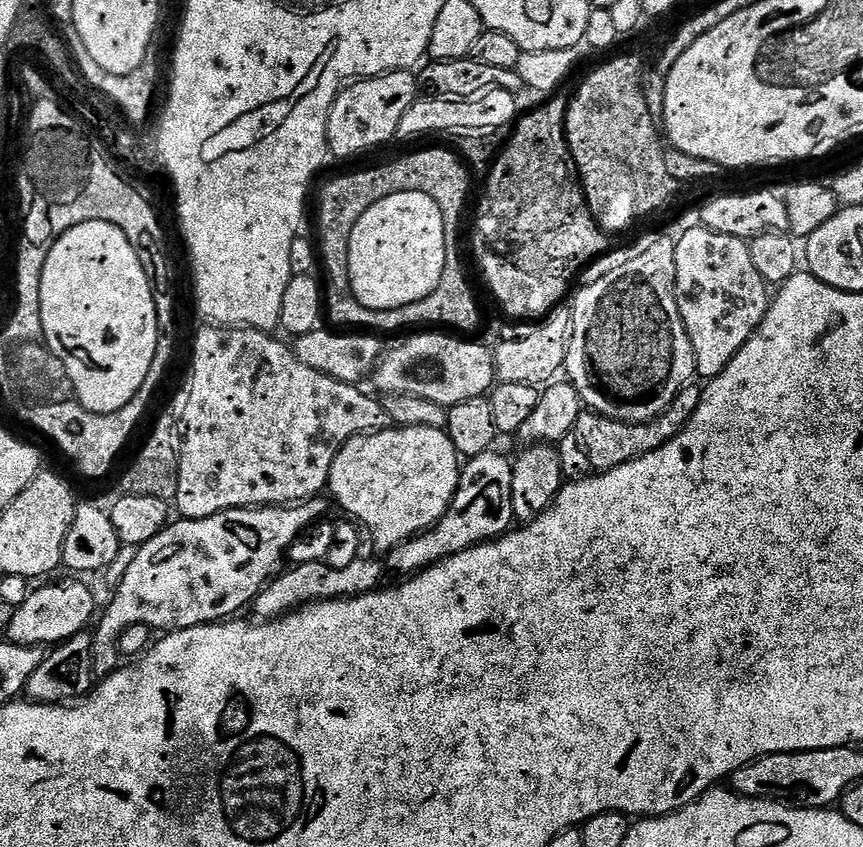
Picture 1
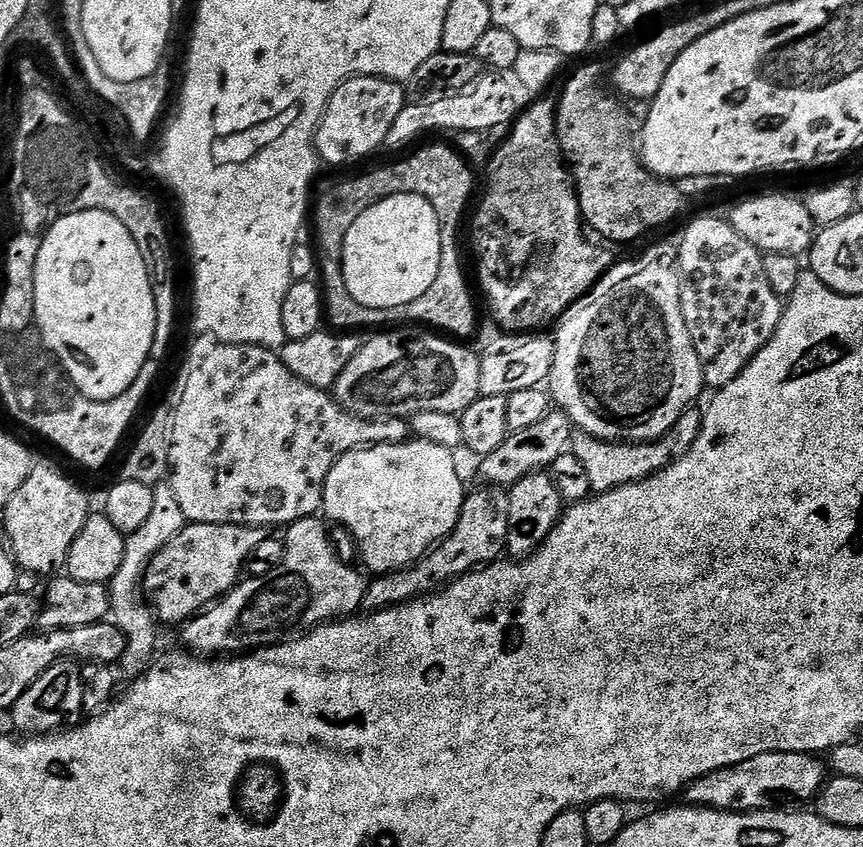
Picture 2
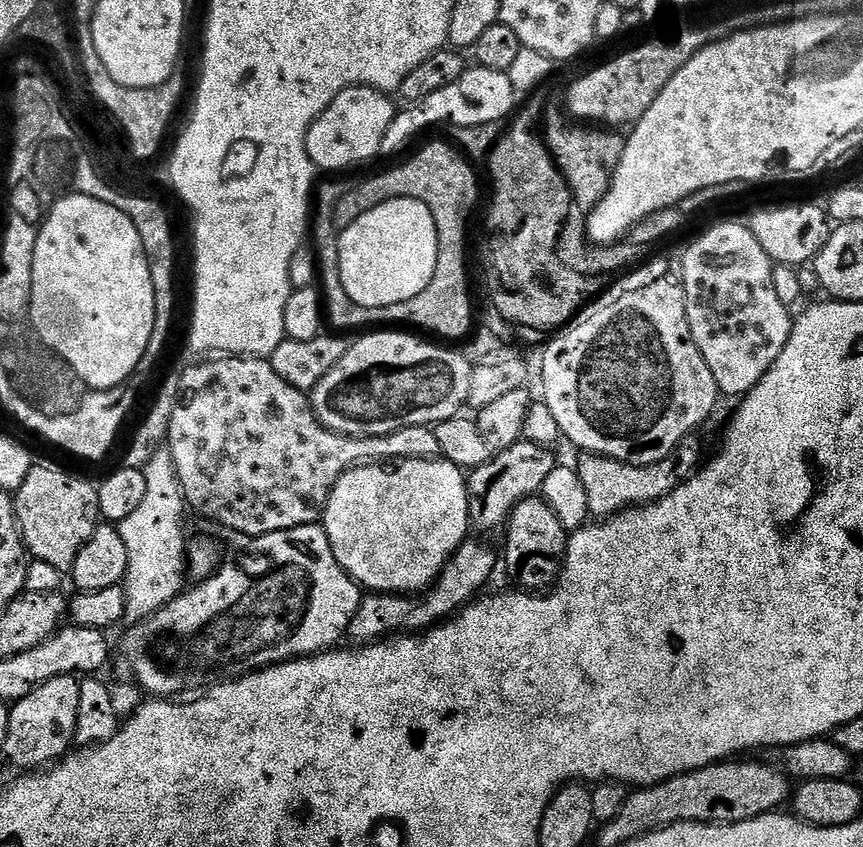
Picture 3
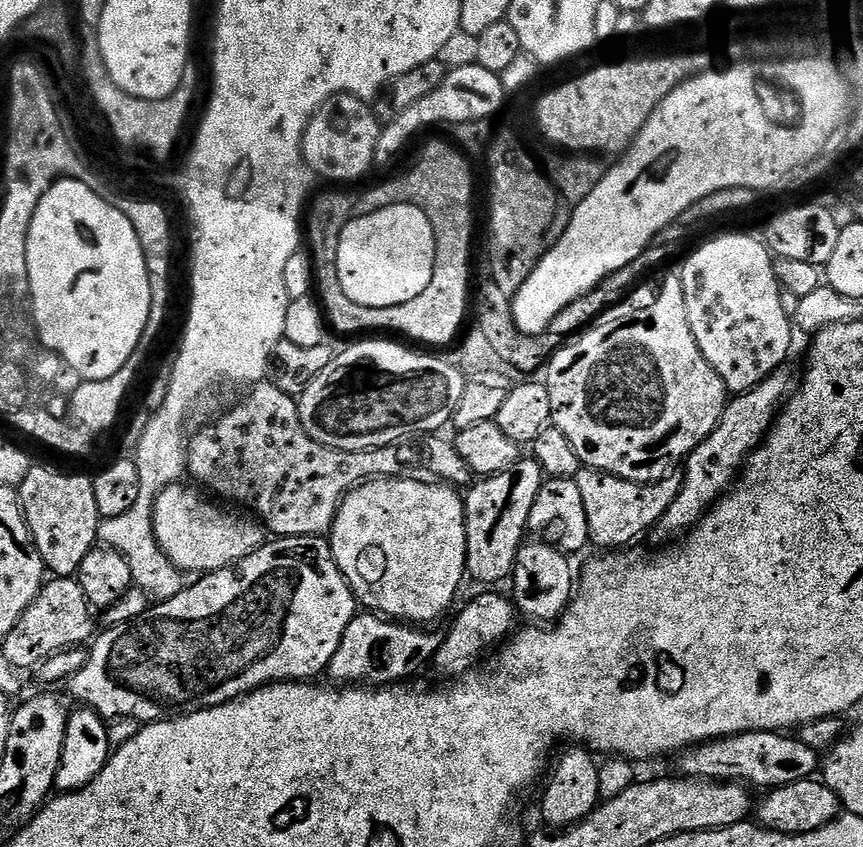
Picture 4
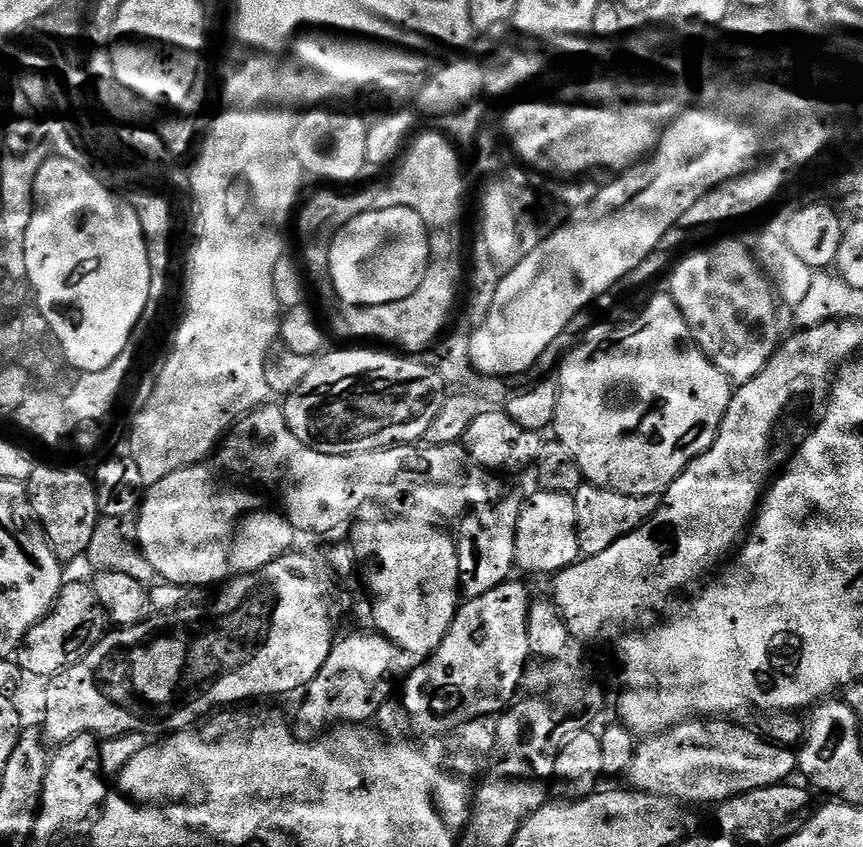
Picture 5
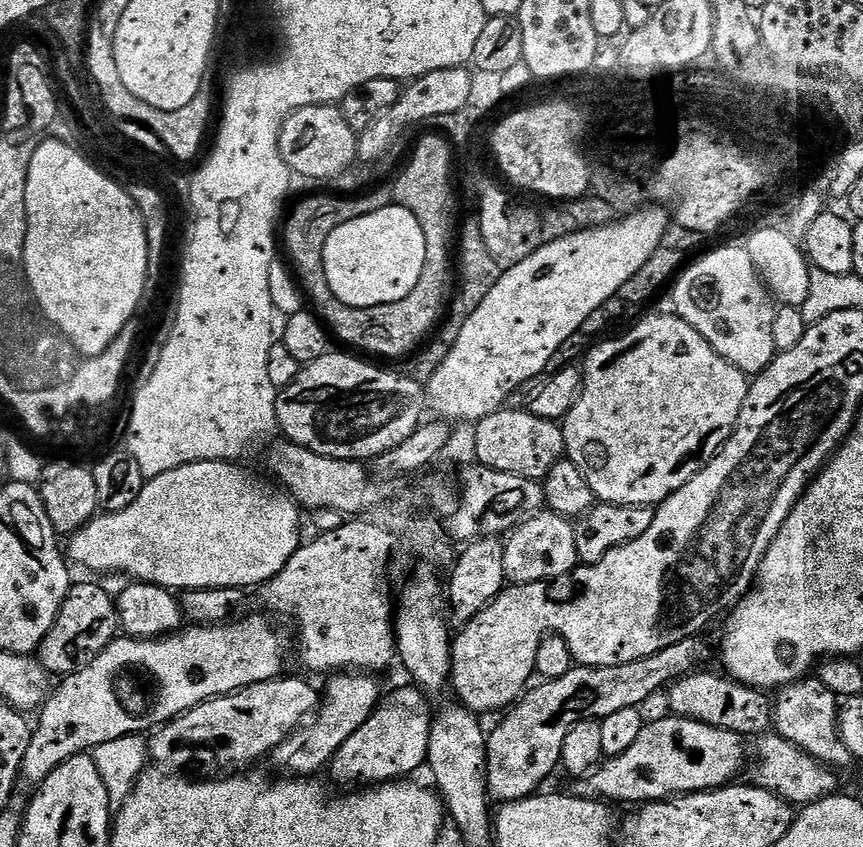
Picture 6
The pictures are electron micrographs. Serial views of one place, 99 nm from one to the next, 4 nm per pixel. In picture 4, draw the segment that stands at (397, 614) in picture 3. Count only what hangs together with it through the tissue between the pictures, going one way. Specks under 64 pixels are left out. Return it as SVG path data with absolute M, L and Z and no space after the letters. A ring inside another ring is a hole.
M358 614L350 626L346 626L346 634L342 634L342 642L338 642L338 650L327 666L327 675L332 675L333 681L348 686L387 686L405 681L427 660L428 663L435 661L436 651L442 646L445 633L432 631L436 630L397 622L379 614Z

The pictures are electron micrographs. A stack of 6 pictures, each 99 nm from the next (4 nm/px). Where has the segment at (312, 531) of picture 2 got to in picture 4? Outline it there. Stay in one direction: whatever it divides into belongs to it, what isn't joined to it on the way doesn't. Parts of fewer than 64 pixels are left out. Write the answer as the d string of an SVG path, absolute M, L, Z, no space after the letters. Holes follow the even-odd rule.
M281 536L269 539L236 564L219 568L217 572L210 572L193 580L196 581L193 584L191 581L178 594L174 594L174 598L153 603L152 607L138 618L111 625L104 630L108 632L101 631L95 637L88 652L86 666L82 666L82 670L78 670L78 674L70 681L73 698L80 700L76 702L94 709L105 718L129 716L141 722L151 722L171 718L177 714L198 712L202 708L213 708L236 700L256 688L264 687L265 684L279 684L286 680L308 682L319 677L316 675L327 669L338 650L338 642L342 642L342 634L346 634L346 626L350 626L352 619L358 615L357 598L342 570L338 570L338 562L334 562L331 543L323 536Z

